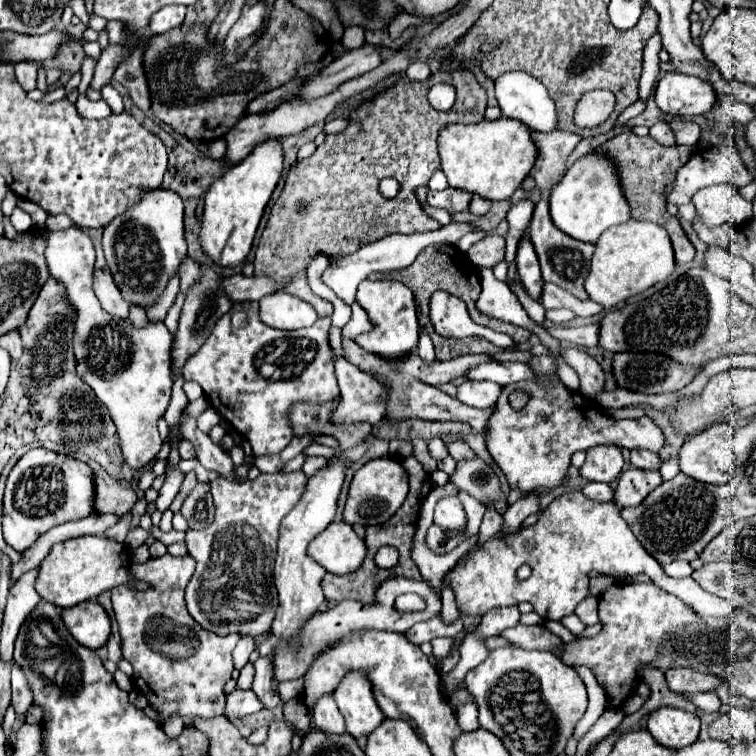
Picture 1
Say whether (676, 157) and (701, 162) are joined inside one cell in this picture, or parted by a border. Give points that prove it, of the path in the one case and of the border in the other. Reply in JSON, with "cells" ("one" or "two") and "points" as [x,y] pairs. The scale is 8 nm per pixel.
{"cells":"two","points":[[666,205],[665,194],[668,191],[670,191],[670,189],[673,187],[677,172],[687,162],[689,162],[689,160],[699,150]]}

